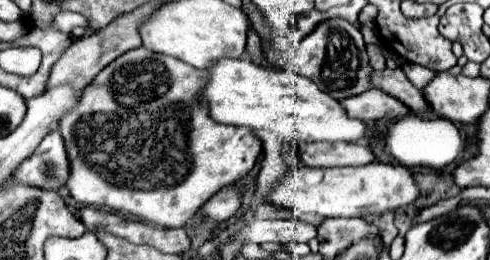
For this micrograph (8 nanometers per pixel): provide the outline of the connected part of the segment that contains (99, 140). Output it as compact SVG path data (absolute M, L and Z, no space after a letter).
M144 46L110 62L98 78L84 88L80 102L60 120L60 134L70 160L66 188L72 198L88 206L130 212L156 226L180 228L220 188L248 176L262 152L262 142L252 128L226 126L210 118L208 104L198 94L204 80L206 70L192 68L182 60L152 52Z

